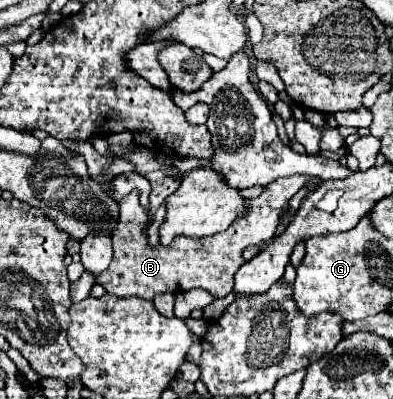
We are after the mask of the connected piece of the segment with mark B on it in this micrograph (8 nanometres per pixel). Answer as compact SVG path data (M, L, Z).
M292 175L292 177L278 177L272 183L264 187L264 193L256 199L252 199L252 209L246 219L236 221L230 229L202 237L192 239L178 235L170 245L150 245L146 227L150 223L150 209L142 207L138 201L138 191L128 193L124 199L118 201L120 213L118 213L118 225L112 229L112 249L114 257L106 271L98 275L98 283L110 293L118 297L140 297L140 299L154 299L162 293L176 293L176 291L188 291L188 289L206 289L212 297L226 297L234 287L234 273L238 267L242 267L246 261L242 257L242 251L250 245L262 245L264 241L272 239L278 227L278 213L282 211L282 205L296 195L306 185L306 175Z

